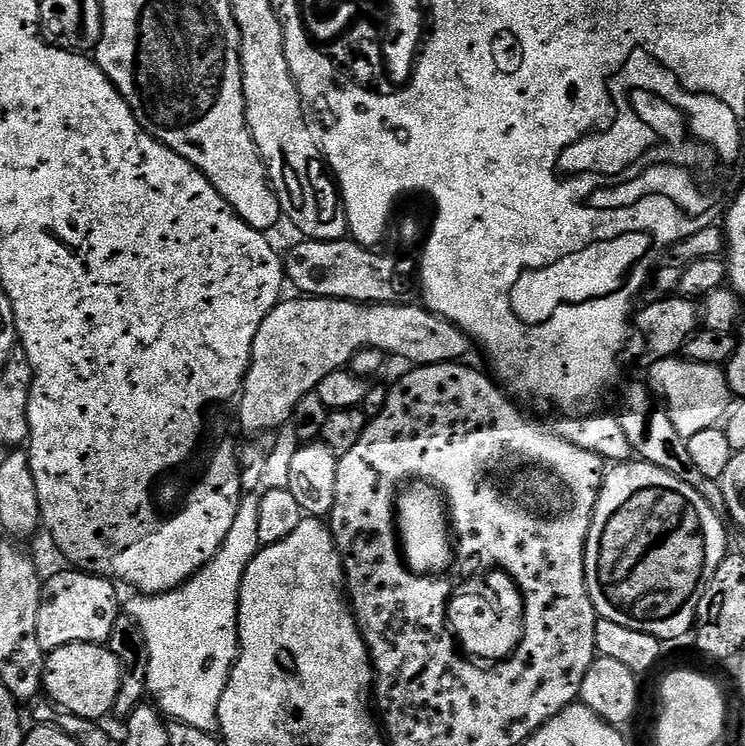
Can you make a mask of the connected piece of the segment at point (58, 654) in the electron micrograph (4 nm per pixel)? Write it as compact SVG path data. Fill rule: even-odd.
M67 644L58 650L47 653L44 657L44 687L43 691L53 700L57 709L63 709L80 718L103 721L107 712L111 713L116 706L118 690L120 689L120 663L116 655L104 644Z

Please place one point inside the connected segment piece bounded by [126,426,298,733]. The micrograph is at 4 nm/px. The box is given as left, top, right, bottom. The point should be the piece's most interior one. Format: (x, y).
(192, 636)

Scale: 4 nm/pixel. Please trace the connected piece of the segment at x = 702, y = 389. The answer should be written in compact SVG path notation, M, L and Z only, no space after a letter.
M673 358L659 360L648 369L647 383L653 392L660 397L670 414L670 422L674 422L674 430L686 438L698 434L701 430L715 428L725 419L729 411L728 378L723 367L715 364L696 364L693 360Z

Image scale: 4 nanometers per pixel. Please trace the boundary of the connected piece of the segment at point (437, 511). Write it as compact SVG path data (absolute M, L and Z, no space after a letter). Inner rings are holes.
M416 482L401 491L396 506L396 526L404 563L412 571L432 574L454 564L454 536L450 531L446 500L431 484Z

